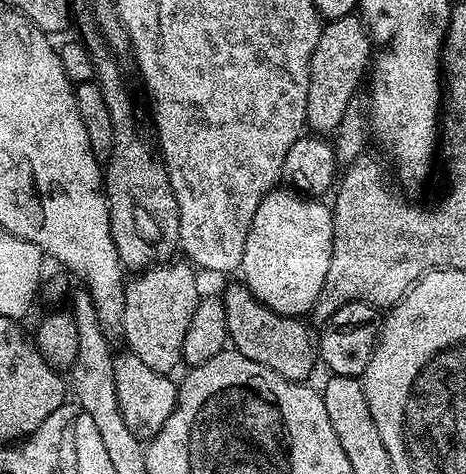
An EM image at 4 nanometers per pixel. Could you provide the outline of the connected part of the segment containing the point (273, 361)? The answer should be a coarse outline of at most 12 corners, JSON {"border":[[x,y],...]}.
{"border":[[245,285],[221,295],[227,332],[250,322],[244,353],[309,383],[316,346],[305,321],[260,304]]}

